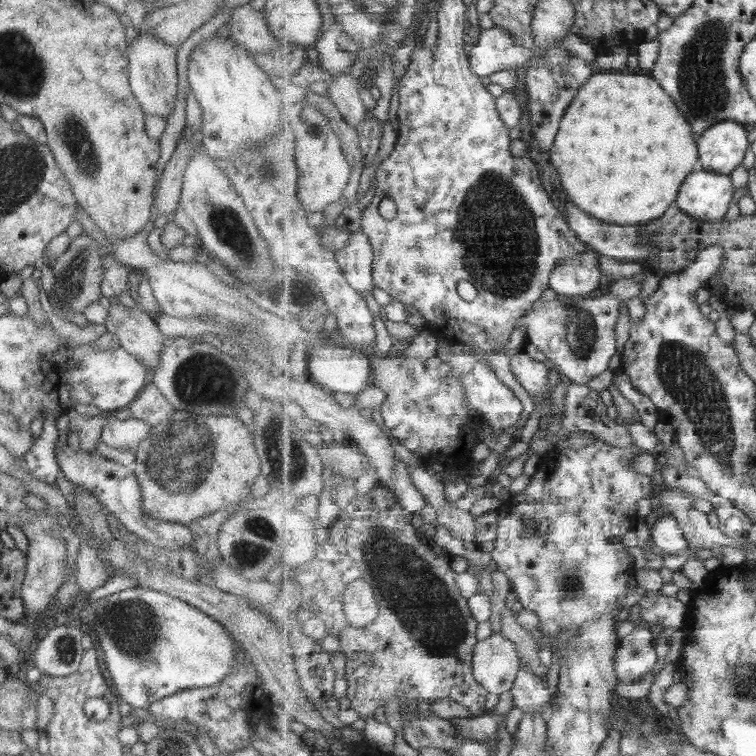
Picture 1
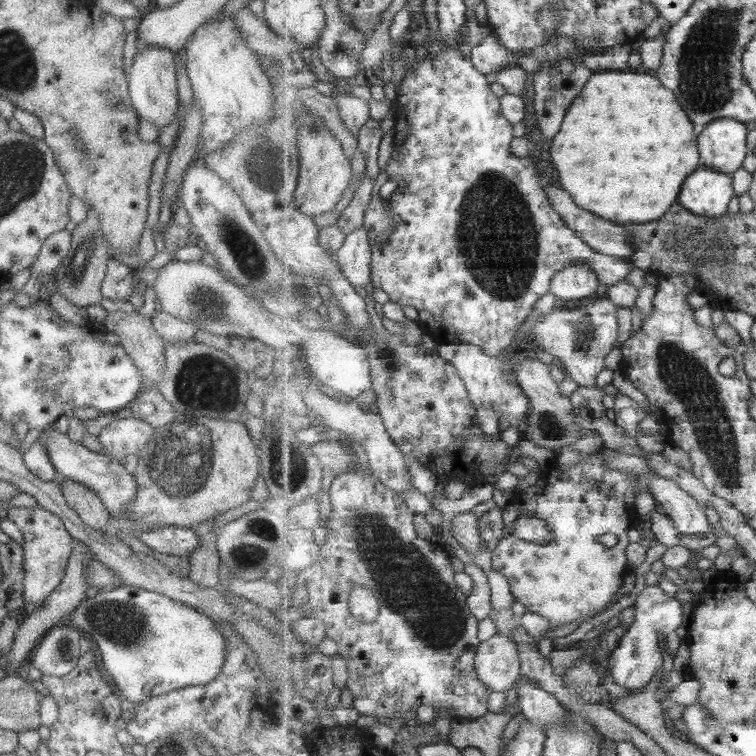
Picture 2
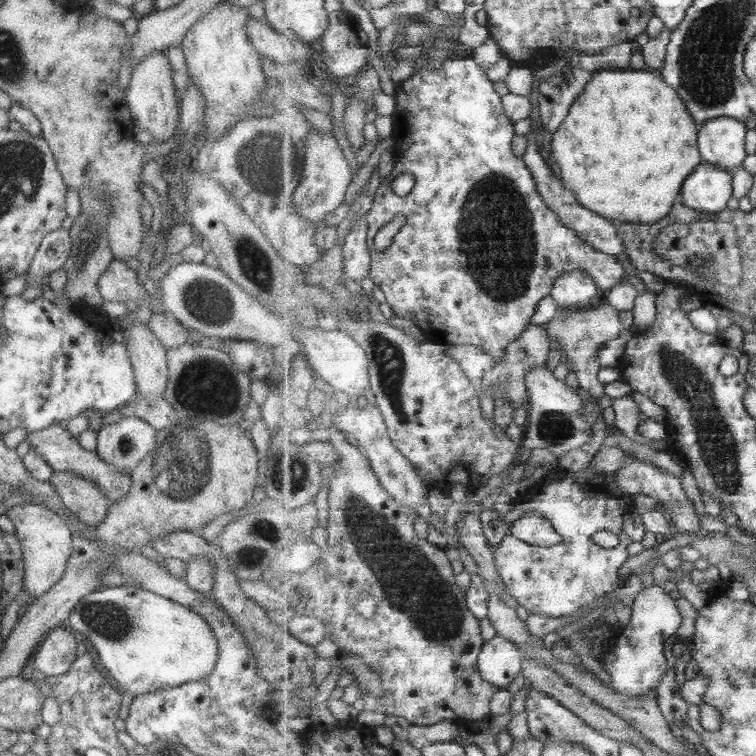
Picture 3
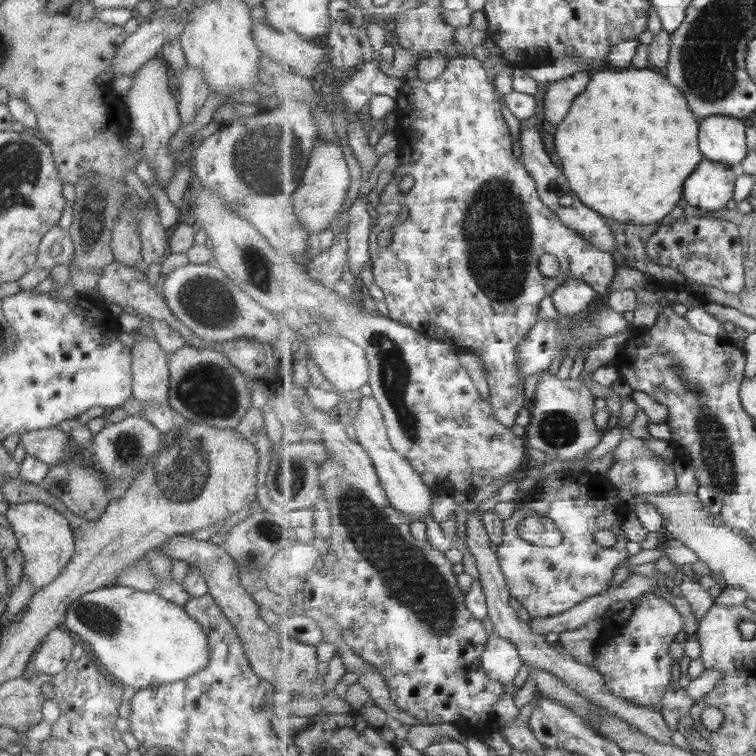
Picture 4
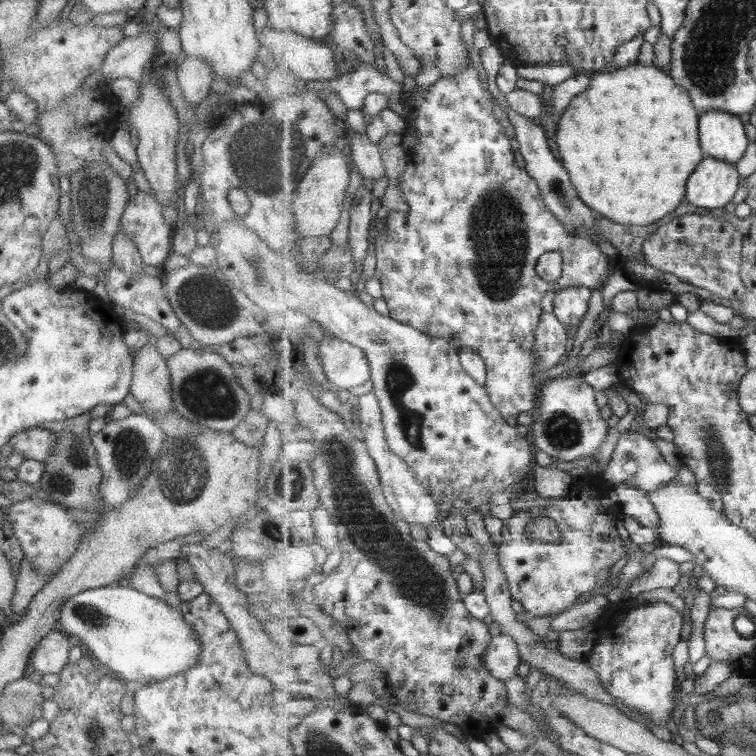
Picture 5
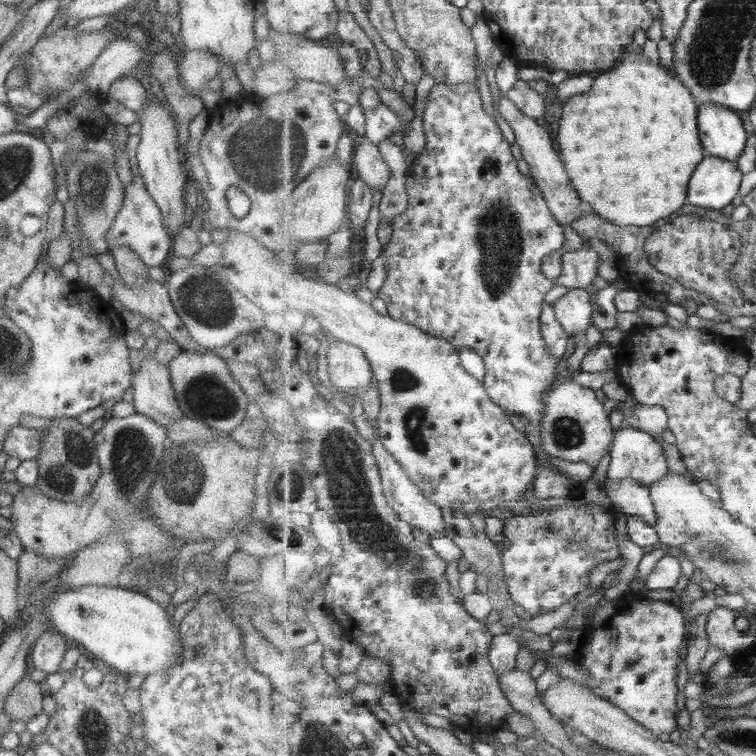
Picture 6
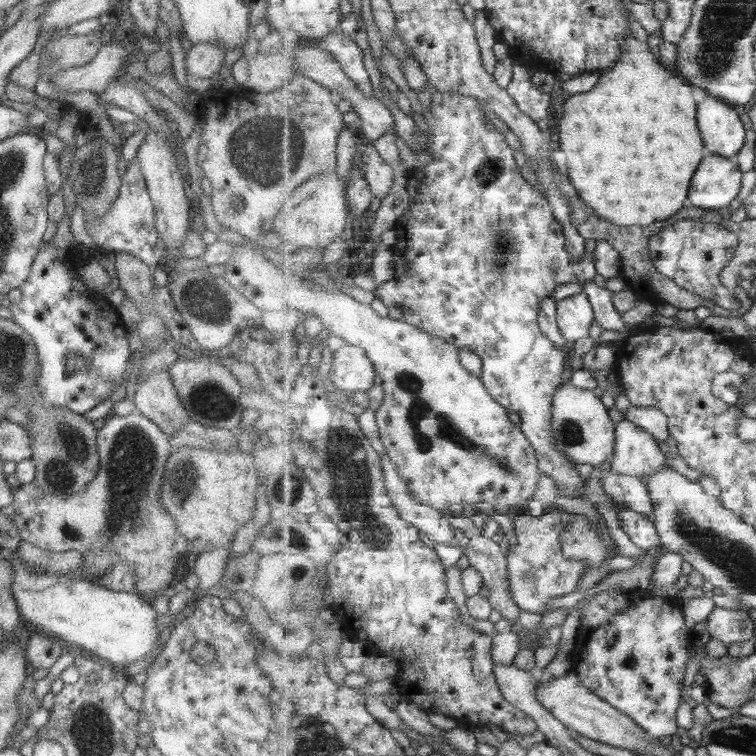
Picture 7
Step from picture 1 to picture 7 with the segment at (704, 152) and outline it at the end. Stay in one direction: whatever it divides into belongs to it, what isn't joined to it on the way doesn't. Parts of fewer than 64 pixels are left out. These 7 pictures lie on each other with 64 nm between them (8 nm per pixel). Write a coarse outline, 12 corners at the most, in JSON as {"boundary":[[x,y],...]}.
{"boundary":[[711,95],[698,104],[708,153],[737,158],[745,124]]}

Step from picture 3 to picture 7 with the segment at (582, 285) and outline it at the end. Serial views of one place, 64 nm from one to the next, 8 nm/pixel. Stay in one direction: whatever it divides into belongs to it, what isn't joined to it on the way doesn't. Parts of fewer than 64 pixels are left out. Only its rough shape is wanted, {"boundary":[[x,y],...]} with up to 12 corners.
{"boundary":[[584,291],[558,300],[565,341],[589,337],[594,306]]}

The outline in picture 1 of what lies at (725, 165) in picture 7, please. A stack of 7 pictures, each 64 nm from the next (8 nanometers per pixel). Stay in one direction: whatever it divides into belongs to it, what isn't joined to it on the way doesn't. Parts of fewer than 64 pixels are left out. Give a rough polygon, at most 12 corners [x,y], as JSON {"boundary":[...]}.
{"boundary":[[699,167],[675,203],[714,223],[727,214],[730,175]]}

